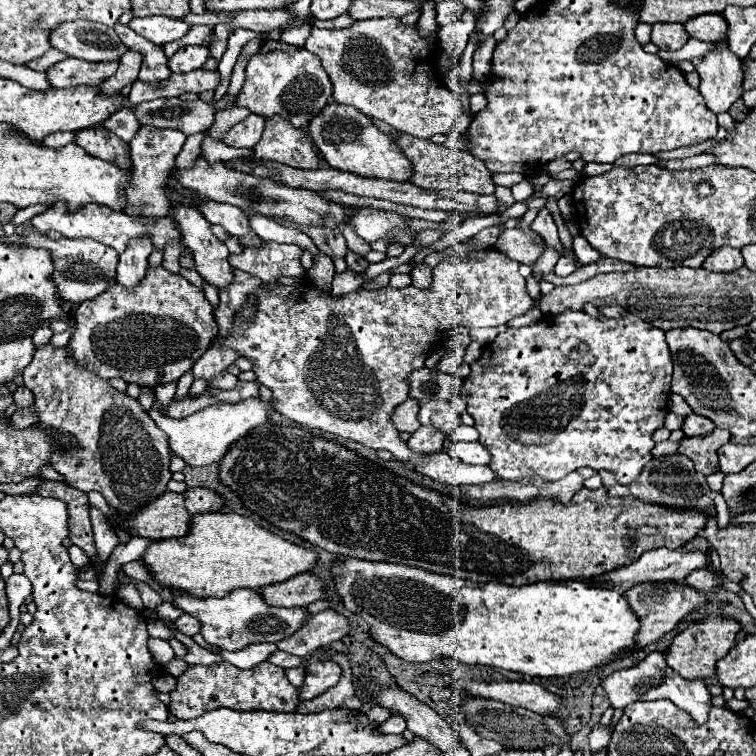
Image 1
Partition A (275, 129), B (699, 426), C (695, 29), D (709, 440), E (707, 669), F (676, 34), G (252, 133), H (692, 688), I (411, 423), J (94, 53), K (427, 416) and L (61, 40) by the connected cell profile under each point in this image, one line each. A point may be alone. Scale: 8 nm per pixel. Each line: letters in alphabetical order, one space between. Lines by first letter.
A
B
C
D
E
F
G
H
I
J L
K

